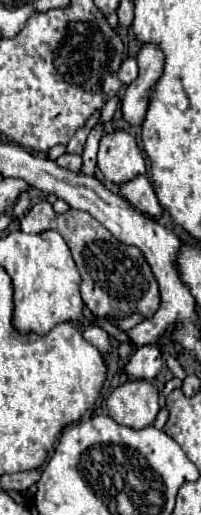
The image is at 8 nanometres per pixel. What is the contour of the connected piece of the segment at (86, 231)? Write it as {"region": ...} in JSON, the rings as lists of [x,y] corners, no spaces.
{"region":[[[40,201],[20,219],[20,223],[22,223],[24,233],[42,233],[48,229],[56,229],[64,237],[64,241],[68,243],[68,247],[72,251],[80,277],[82,277],[80,291],[82,291],[84,303],[94,315],[124,317],[124,315],[140,313],[144,317],[150,317],[152,313],[156,313],[156,309],[160,305],[158,283],[156,283],[142,251],[138,247],[120,243],[104,225],[100,225],[88,213],[70,209],[62,215],[58,215],[58,213],[54,213],[54,209],[48,201]]]}

